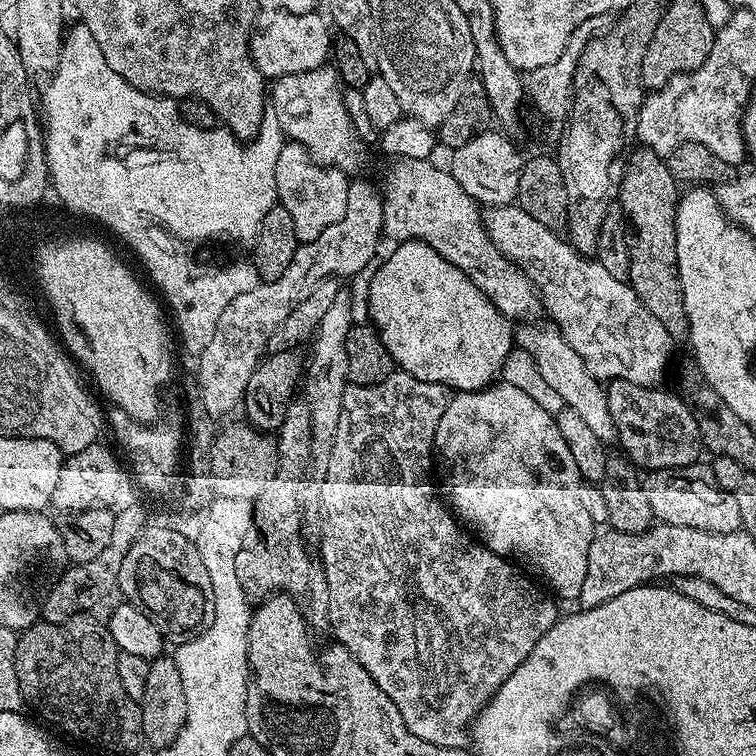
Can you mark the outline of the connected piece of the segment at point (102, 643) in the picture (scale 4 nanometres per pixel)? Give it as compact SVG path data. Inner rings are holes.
M80 612L74 618L66 618L66 622L61 624L45 624L37 622L24 631L21 631L16 638L16 669L18 670L18 686L24 695L24 703L30 709L33 708L42 719L45 725L53 724L60 732L65 732L68 736L77 736L80 740L85 740L88 744L93 744L96 748L105 748L108 752L132 752L136 747L141 747L142 737L142 714L137 700L130 698L130 694L126 694L126 689L122 687L122 681L118 679L118 658L121 651L117 648L114 638L110 634L107 623L103 619L100 620L96 614L92 612Z

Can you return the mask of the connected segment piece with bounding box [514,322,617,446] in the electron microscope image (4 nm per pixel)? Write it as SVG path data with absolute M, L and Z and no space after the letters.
M524 322L519 325L520 328L515 329L515 347L526 350L526 354L534 358L542 378L546 378L546 382L558 394L558 398L562 398L565 408L574 410L574 414L581 416L586 421L586 426L590 426L590 430L603 444L611 445L611 441L613 443L617 439L616 426L614 418L610 416L605 385L597 380L594 374L590 374L586 362L582 362L582 358L574 354L574 346L566 342L559 328L548 322L536 323L540 322Z

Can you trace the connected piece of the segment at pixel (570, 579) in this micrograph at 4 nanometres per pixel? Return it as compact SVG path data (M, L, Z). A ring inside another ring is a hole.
M493 382L487 388L479 388L476 392L456 392L449 399L446 410L442 410L442 418L438 418L438 430L434 434L434 464L438 469L439 487L450 505L451 511L457 521L475 539L479 540L484 547L490 549L494 554L503 556L525 569L533 568L549 584L547 587L561 601L563 601L562 599L573 600L573 602L579 601L582 582L586 578L586 558L590 558L590 542L594 535L594 527L592 528L594 518L590 514L590 510L587 509L585 500L586 481L581 476L578 465L574 462L566 442L562 439L562 434L556 425L556 416L553 413L542 410L542 406L538 406L538 402L534 402L534 398L529 398L524 391L518 390L518 386L510 386L503 382Z

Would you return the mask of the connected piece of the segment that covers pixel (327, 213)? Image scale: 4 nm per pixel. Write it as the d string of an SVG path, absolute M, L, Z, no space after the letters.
M291 142L282 146L282 154L278 154L278 166L274 166L274 182L277 201L290 214L294 222L294 234L300 244L318 238L326 226L334 226L334 222L346 214L349 177L339 168L328 168L312 159L306 146Z

